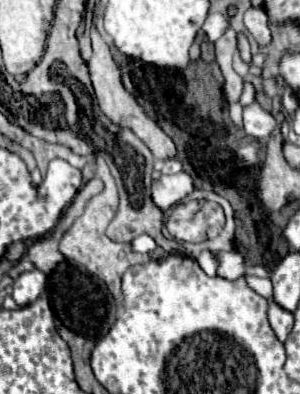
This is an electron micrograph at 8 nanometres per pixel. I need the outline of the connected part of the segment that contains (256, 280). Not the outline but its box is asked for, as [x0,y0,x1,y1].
[248,277,272,297]

